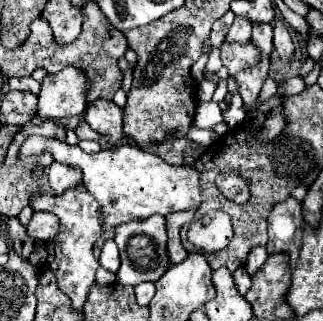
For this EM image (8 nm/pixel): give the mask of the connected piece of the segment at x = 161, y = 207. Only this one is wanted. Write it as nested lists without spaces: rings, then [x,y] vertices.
[[[32,135],[24,141],[20,155],[40,155],[44,151],[50,151],[58,163],[82,169],[82,183],[102,205],[102,219],[108,229],[114,229],[120,223],[146,219],[154,213],[168,215],[172,211],[186,211],[202,205],[200,173],[196,167],[168,165],[160,157],[142,151],[138,145],[124,145],[114,151],[104,149],[96,155],[88,155],[78,145]]]

